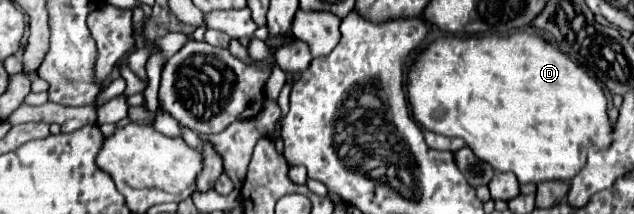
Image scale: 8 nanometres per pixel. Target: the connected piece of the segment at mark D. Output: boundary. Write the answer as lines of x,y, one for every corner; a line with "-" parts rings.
523,29
516,30
508,36
497,35
497,33
486,32
484,34
475,34
466,37
456,35
446,35
438,40
434,40
426,50
418,54
414,64
408,70
408,100
412,104
412,114
414,118
428,130
444,136
458,136
466,142
480,160
488,160
496,170
502,172
514,172
520,180
520,184
526,182
548,182
548,180
572,180
582,164
586,162
586,152
588,150
602,150
606,148
614,134
612,134
612,124
606,114
606,96
602,92
602,86
591,74
588,74
584,68
574,64
568,56
564,56
556,46
546,42
539,35
529,34

